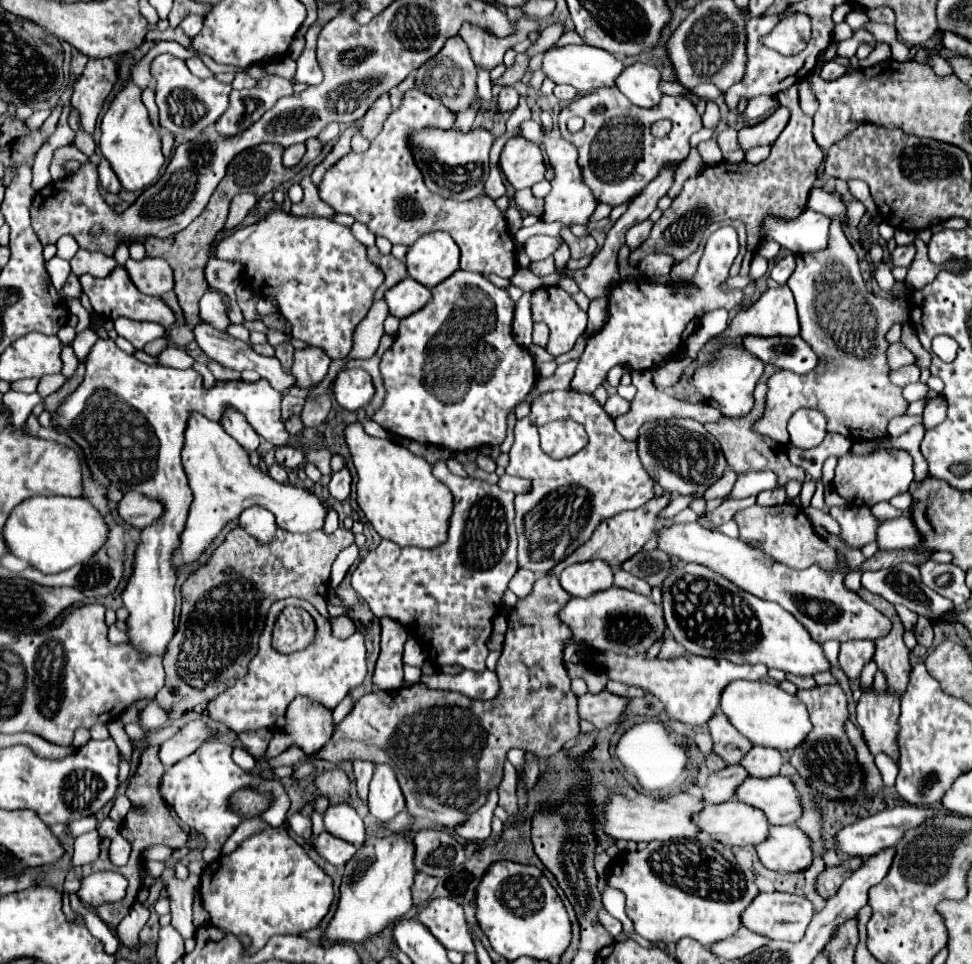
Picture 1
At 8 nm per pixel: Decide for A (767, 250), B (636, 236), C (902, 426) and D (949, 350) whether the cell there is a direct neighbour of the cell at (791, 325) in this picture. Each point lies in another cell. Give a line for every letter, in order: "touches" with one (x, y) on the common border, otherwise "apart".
A: apart
B: apart
C: apart
D: apart

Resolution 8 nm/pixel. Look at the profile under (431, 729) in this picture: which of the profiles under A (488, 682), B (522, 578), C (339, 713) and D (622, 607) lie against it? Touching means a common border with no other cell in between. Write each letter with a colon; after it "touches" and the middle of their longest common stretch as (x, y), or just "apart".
A: touches (463, 693)
B: touches (531, 590)
C: touches (345, 717)
D: touches (562, 619)

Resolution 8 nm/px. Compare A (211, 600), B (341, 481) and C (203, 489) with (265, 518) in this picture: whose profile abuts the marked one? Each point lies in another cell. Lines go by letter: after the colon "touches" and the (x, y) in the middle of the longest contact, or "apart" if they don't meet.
A: touches (256, 538)
B: apart
C: touches (264, 507)

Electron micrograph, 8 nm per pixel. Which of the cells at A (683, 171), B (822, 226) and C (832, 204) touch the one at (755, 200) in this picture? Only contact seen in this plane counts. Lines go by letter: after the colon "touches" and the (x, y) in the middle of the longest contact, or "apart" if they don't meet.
A: touches (688, 179)
B: touches (778, 217)
C: touches (808, 196)

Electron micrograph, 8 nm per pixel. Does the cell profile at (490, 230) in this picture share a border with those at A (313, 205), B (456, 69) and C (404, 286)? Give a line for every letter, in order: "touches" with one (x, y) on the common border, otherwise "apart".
A: touches (326, 201)
B: touches (436, 99)
C: apart

